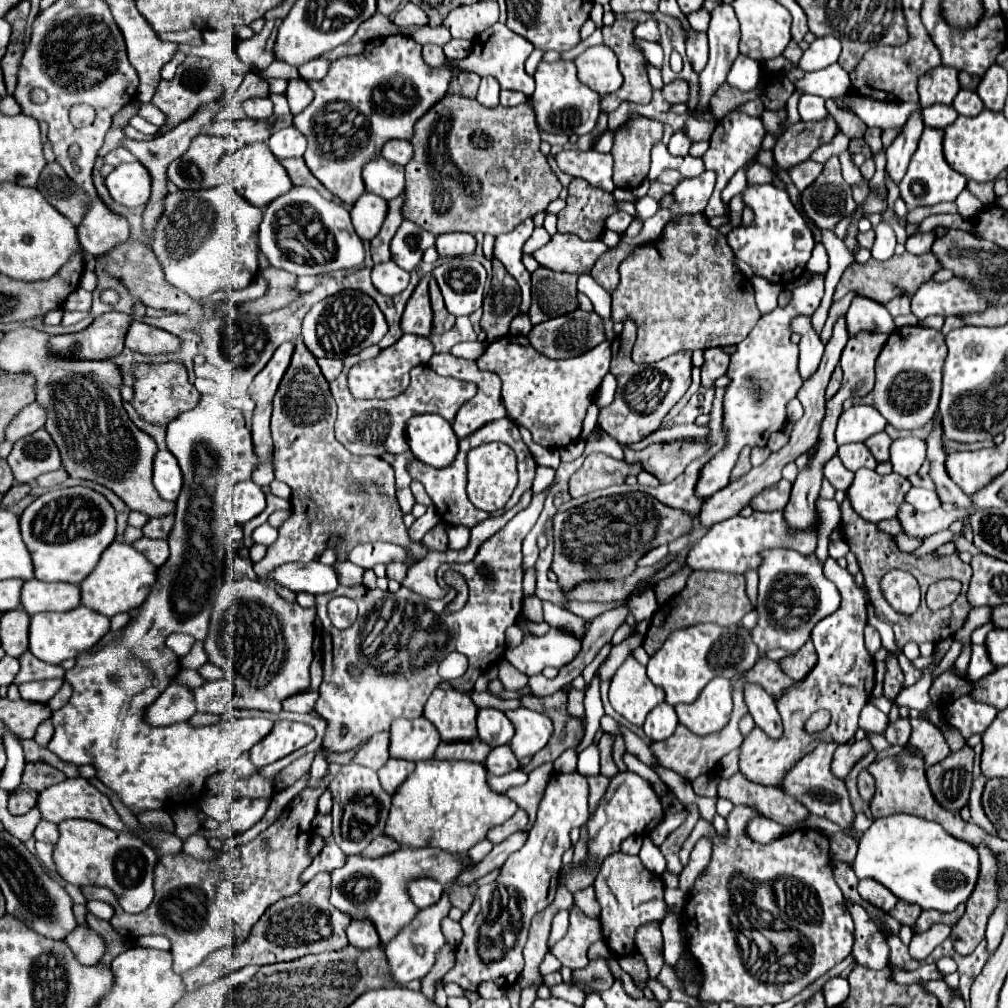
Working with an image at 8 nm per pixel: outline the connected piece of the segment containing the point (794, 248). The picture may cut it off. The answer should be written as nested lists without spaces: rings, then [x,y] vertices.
[[[747,184],[743,190],[743,204],[753,210],[753,222],[733,228],[727,234],[727,244],[733,248],[733,254],[747,262],[755,276],[767,278],[773,284],[801,278],[815,242],[809,226],[791,204],[787,192],[773,184]]]

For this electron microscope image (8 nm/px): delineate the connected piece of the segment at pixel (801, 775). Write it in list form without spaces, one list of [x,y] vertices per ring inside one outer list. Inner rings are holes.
[[[833,742],[831,744],[819,744],[793,770],[789,770],[789,774],[783,780],[783,790],[787,794],[791,794],[793,798],[797,798],[811,814],[823,816],[823,818],[827,818],[827,820],[831,820],[843,828],[851,828],[855,812],[851,808],[845,784],[843,784],[843,780],[839,780],[831,774],[831,758],[833,758],[835,750],[837,750],[837,744],[833,744]]]

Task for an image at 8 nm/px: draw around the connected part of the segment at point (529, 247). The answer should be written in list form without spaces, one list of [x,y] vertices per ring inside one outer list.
[[[535,228],[535,232],[531,234],[531,238],[525,242],[525,246],[523,246],[523,250],[527,252],[527,254],[533,254],[537,248],[541,248],[541,246],[545,246],[547,242],[549,242],[549,234],[547,234],[547,230],[545,228]]]

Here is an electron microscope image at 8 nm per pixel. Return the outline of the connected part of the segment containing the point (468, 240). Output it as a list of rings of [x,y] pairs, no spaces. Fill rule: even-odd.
[[[447,232],[437,236],[435,248],[439,252],[439,256],[443,258],[453,258],[453,256],[461,256],[461,254],[473,254],[477,246],[477,240],[473,234],[465,234],[465,232]]]

